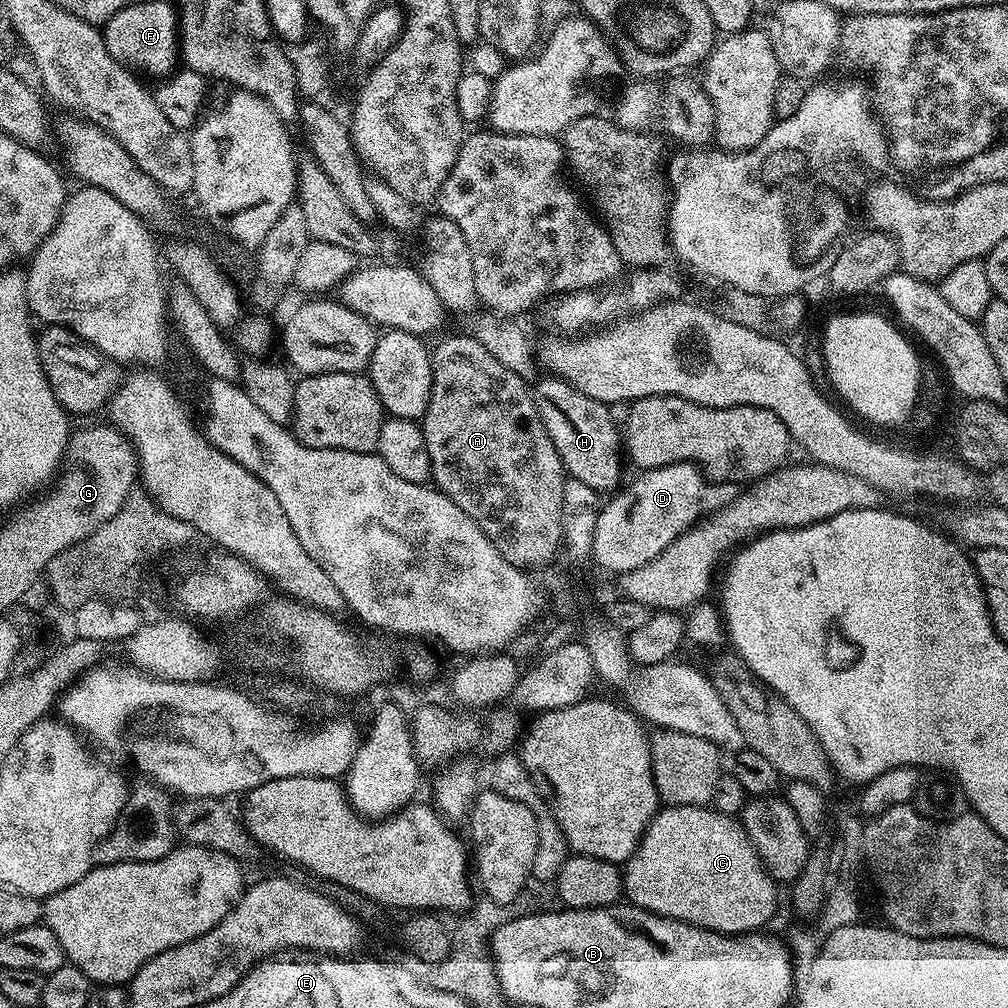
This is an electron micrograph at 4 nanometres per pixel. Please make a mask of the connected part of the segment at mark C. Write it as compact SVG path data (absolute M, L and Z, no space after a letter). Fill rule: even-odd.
M664 806L648 823L640 845L623 865L623 895L637 908L711 932L743 934L763 929L776 912L777 881L764 869L743 823L711 806Z

